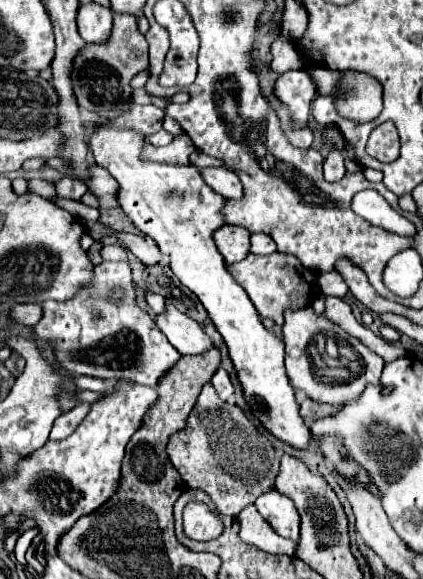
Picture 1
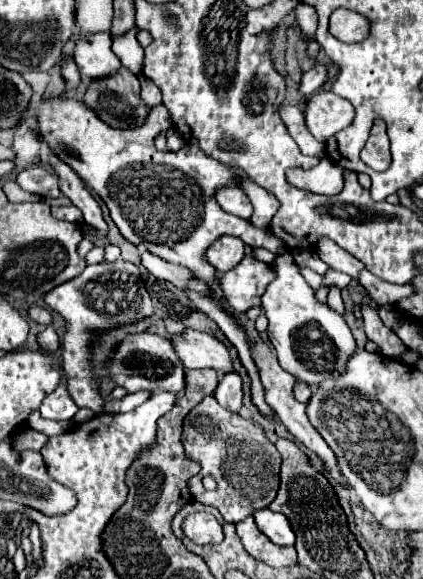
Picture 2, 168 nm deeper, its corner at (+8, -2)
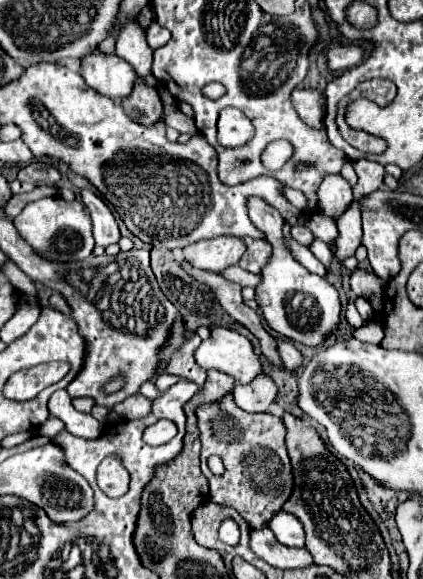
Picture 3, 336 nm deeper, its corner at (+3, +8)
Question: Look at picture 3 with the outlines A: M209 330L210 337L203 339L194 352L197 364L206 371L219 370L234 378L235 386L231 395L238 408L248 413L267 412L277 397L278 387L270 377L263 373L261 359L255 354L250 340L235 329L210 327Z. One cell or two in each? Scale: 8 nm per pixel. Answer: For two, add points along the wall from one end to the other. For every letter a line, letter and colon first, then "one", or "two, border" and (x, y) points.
A: two, border (262, 373), (257, 374), (247, 383), (235, 383)

